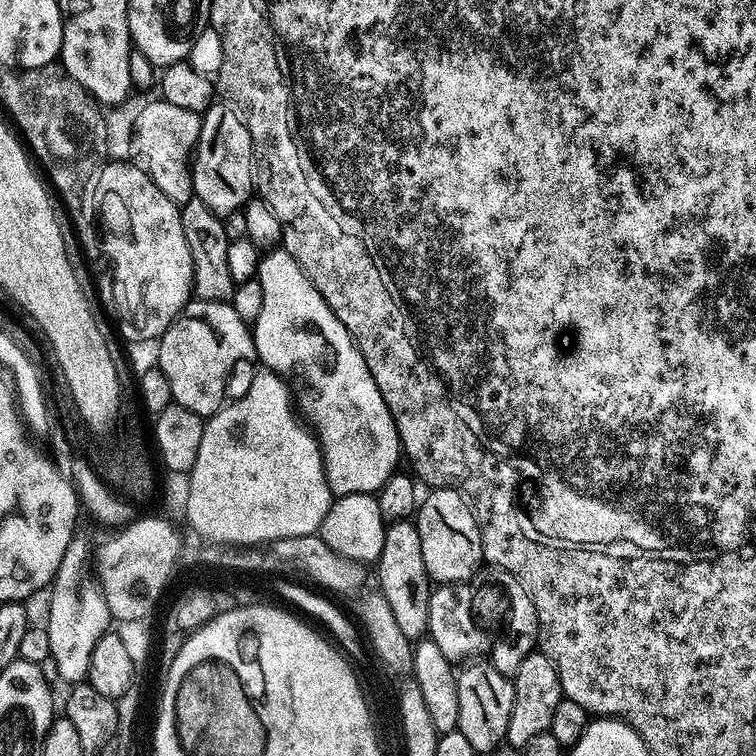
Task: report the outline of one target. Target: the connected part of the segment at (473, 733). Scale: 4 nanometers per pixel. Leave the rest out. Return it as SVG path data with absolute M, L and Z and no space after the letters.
M468 662L464 669L456 672L456 689L458 690L457 729L464 735L466 742L474 746L477 754L491 753L505 743L510 726L510 710L514 710L514 686L507 676L498 674L491 662Z

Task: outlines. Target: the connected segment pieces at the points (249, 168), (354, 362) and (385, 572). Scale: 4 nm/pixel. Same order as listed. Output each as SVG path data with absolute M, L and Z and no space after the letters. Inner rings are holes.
M214 102L202 113L201 132L191 157L192 191L195 199L206 202L206 206L217 216L227 217L227 212L239 213L254 192L254 161L252 159L252 135L240 119L239 112L227 102Z
M283 246L273 247L259 257L255 279L262 286L262 310L250 328L256 344L255 359L261 360L265 369L290 380L292 376L299 411L320 441L320 451L324 453L324 473L333 497L379 493L380 487L397 471L399 464L396 463L402 460L400 435L362 354L352 341L352 335L342 322L338 322L326 298L318 294L314 282L310 282L302 266L298 266Z
M411 519L393 520L385 527L382 554L374 571L380 579L378 590L386 602L390 602L390 610L402 634L410 641L420 640L428 631L432 588L426 562L422 562L422 538L418 538L418 530Z

